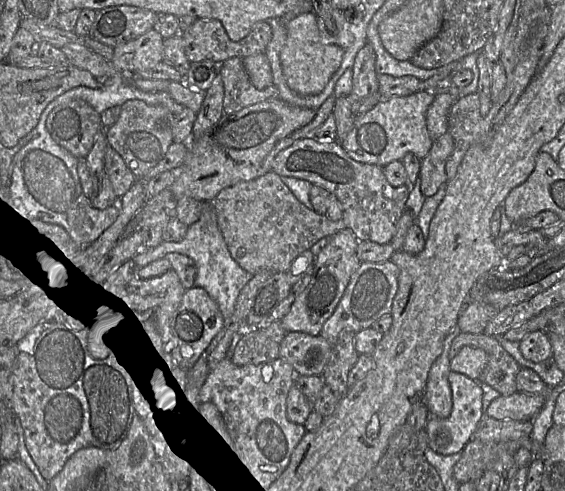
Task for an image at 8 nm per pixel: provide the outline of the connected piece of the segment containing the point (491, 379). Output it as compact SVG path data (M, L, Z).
M460 333L450 346L449 358L452 360L464 346L480 348L488 356L488 362L476 381L491 386L500 395L518 391L516 376L521 366L501 347L498 337L484 333Z

